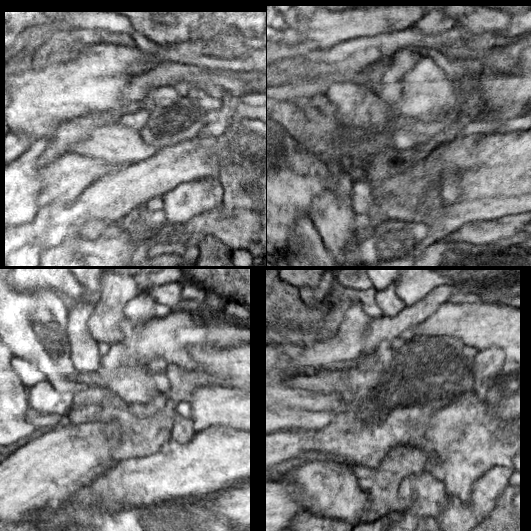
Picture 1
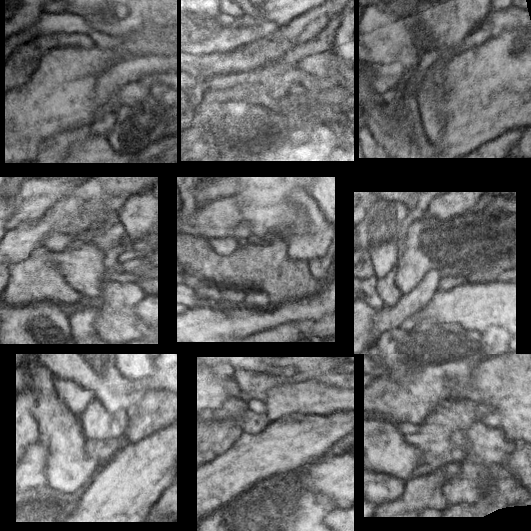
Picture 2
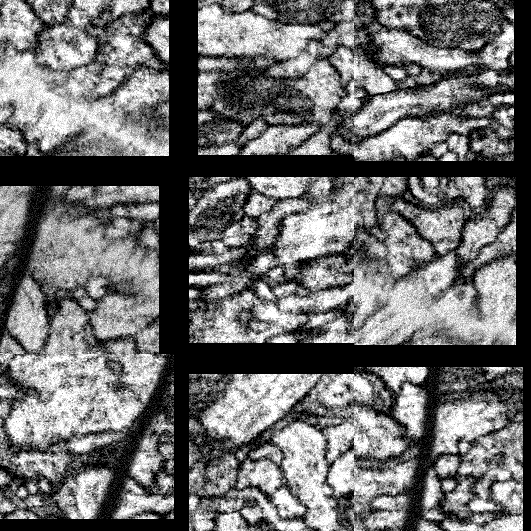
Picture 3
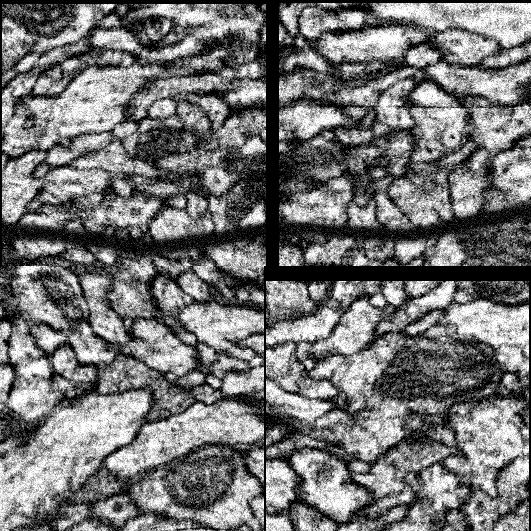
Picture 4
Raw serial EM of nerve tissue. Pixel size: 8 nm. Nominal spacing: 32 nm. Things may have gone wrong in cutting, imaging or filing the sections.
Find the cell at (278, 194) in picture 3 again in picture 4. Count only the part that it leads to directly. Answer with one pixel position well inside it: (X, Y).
(113, 159)

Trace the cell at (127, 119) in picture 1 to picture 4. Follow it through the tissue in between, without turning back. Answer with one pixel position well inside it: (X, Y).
(123, 130)

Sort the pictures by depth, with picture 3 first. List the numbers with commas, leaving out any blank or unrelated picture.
3, 1, 2, 4

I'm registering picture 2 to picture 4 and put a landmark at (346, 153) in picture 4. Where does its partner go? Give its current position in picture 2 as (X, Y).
(320, 102)

